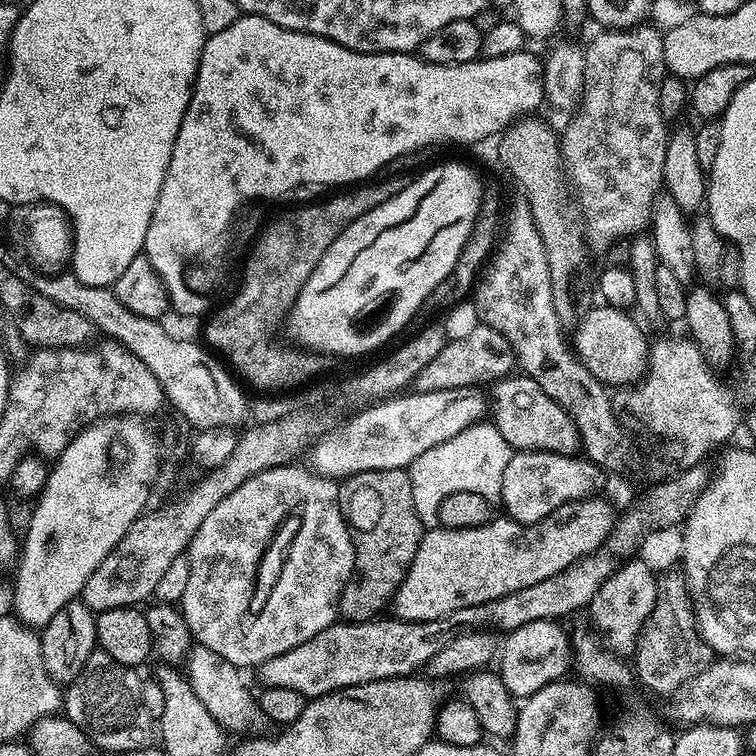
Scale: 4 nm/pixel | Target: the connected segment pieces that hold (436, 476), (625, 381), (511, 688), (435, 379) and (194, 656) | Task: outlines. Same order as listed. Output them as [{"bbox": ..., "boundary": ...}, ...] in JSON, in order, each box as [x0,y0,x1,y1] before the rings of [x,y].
[{"bbox":[407,422,514,526],"boundary":[[[481,422],[467,428],[462,438],[442,442],[434,450],[426,450],[407,469],[412,479],[414,510],[426,526],[439,525],[439,507],[442,500],[459,491],[480,494],[489,500],[492,506],[500,504],[502,494],[502,474],[506,471],[506,462],[510,462],[514,449],[502,438],[495,423]]]},{"bbox":[574,307,650,390],"boundary":[[[589,307],[580,319],[580,325],[574,333],[574,351],[586,366],[586,370],[590,370],[594,378],[598,378],[598,382],[616,390],[635,386],[644,379],[644,373],[648,370],[650,340],[644,337],[643,330],[628,317],[627,311],[599,307]]]},{"bbox":[498,619,574,698],"boundary":[[[542,619],[518,626],[518,630],[503,637],[502,647],[498,652],[498,675],[504,680],[506,690],[514,698],[527,698],[537,693],[542,686],[563,679],[569,666],[574,662],[574,644],[571,644],[567,632],[560,628],[555,620]]]},{"bbox":[414,322,517,392],"boundary":[[[483,322],[477,323],[477,328],[469,330],[465,336],[449,339],[446,345],[433,360],[418,374],[414,381],[415,391],[433,392],[434,390],[458,390],[459,388],[480,388],[495,385],[497,380],[513,375],[517,367],[516,352],[490,326]]]},{"bbox":[186,644,262,733],"boundary":[[[201,644],[193,647],[186,663],[188,663],[188,668],[186,667],[188,681],[194,694],[198,694],[198,702],[206,706],[206,710],[219,722],[221,729],[225,733],[251,733],[251,728],[262,720],[262,713],[257,697],[248,689],[248,684],[244,681],[245,673],[236,665],[226,662],[222,654],[214,654],[214,650]]]}]

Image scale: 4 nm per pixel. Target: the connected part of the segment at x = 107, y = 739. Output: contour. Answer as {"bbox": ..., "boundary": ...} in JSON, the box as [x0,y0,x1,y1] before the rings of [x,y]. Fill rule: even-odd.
{"bbox":[62,650,154,754],"boundary":[[[97,650],[90,654],[90,658],[86,658],[86,666],[82,666],[78,678],[74,678],[74,682],[67,685],[62,696],[63,711],[68,719],[74,722],[74,726],[78,726],[78,730],[82,730],[88,736],[97,749],[105,748],[112,754],[118,754],[122,750],[141,750],[142,747],[154,744],[154,721],[143,705],[142,677],[140,678],[136,672],[139,671],[135,667],[114,662],[110,654]]]}

